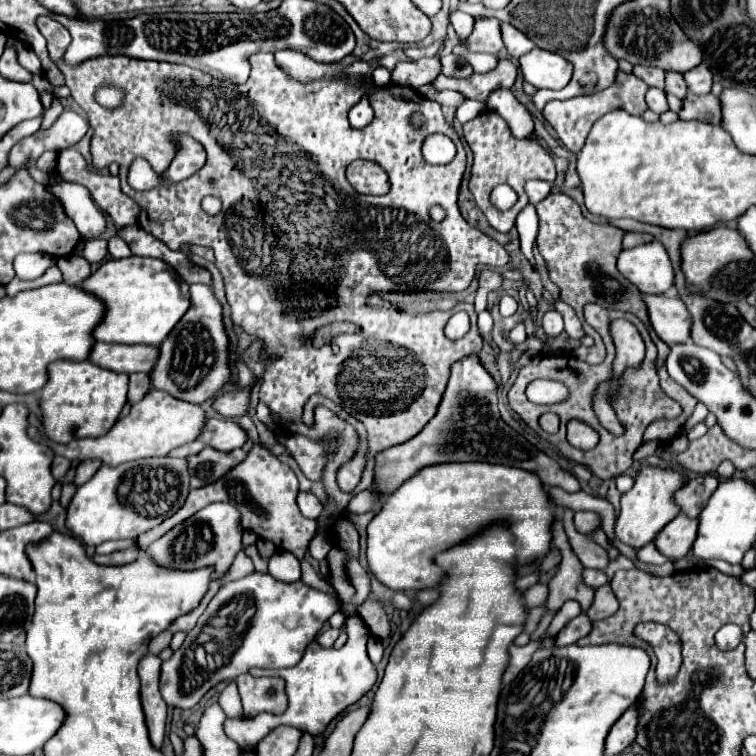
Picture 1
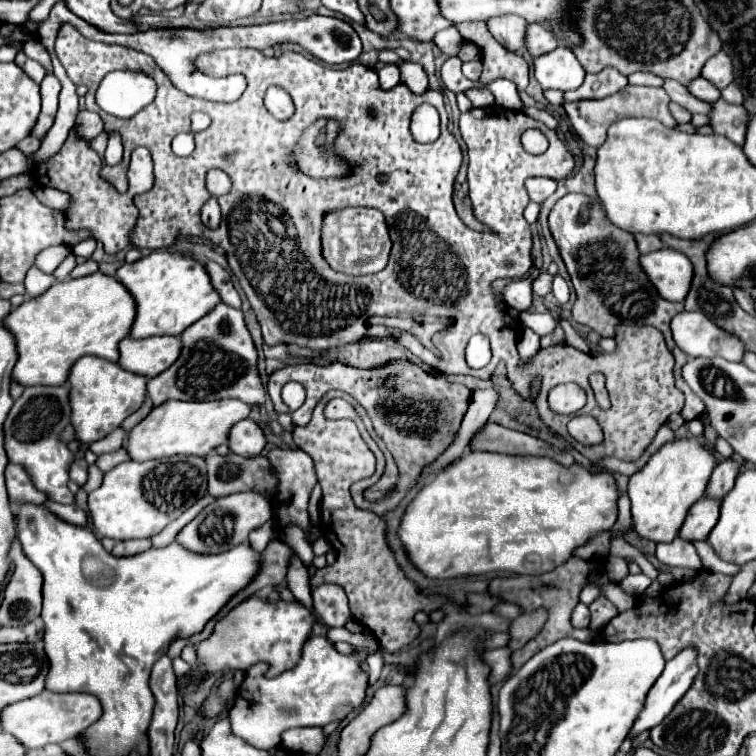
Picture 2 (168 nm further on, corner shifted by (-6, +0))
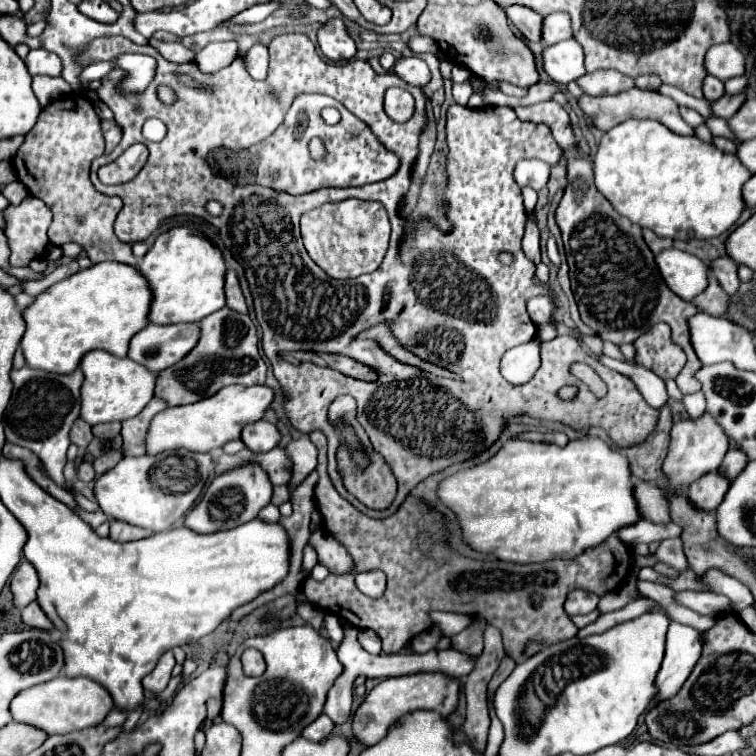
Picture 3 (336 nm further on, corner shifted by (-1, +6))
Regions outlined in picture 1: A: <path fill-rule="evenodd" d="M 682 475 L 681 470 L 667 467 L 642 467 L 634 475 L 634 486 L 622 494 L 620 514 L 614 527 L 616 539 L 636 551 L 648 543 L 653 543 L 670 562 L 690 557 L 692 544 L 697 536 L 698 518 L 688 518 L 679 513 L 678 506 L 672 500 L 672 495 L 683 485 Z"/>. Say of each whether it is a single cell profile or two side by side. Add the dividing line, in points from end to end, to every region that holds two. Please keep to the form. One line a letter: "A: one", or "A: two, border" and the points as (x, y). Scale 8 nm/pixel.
A: two, border (679, 514), (676, 514), (655, 535), (653, 542)

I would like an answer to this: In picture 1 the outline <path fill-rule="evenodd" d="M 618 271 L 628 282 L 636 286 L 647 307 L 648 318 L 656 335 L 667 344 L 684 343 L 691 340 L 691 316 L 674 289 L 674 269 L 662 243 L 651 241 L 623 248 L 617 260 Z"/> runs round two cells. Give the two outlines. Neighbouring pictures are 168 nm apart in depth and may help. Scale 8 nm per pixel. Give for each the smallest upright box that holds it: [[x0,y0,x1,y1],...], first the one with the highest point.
[[617,241,674,295],[641,291,691,344]]

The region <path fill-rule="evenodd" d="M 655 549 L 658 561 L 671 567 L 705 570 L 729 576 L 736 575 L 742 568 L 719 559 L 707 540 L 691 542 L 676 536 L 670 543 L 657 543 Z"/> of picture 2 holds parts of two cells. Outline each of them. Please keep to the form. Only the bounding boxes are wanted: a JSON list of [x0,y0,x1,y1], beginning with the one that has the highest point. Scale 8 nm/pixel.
[[655,536,703,570],[693,540,742,576]]

